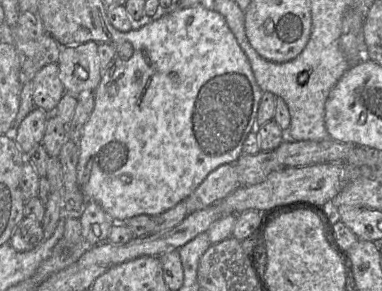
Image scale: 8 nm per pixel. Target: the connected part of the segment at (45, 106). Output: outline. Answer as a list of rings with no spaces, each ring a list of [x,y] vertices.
[[[56,63],[45,65],[32,80],[33,102],[36,108],[47,114],[54,114],[57,105],[65,94]]]

